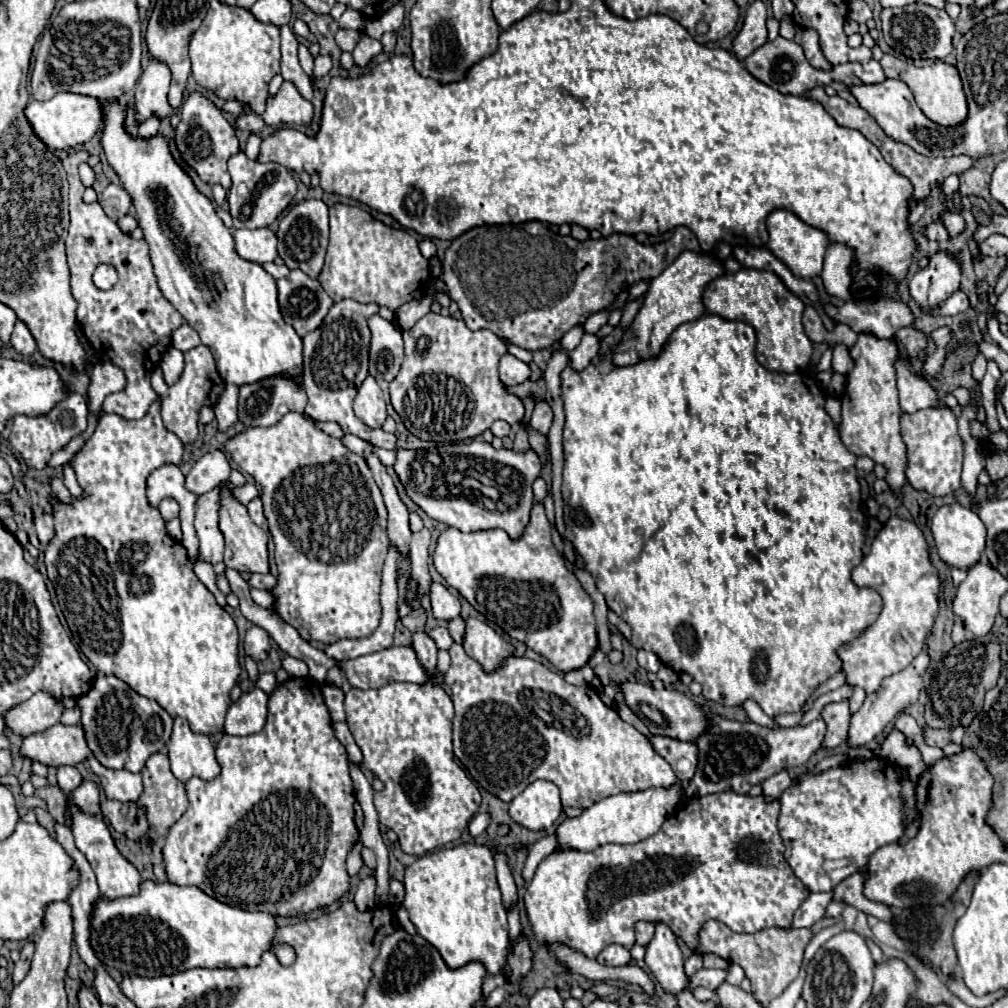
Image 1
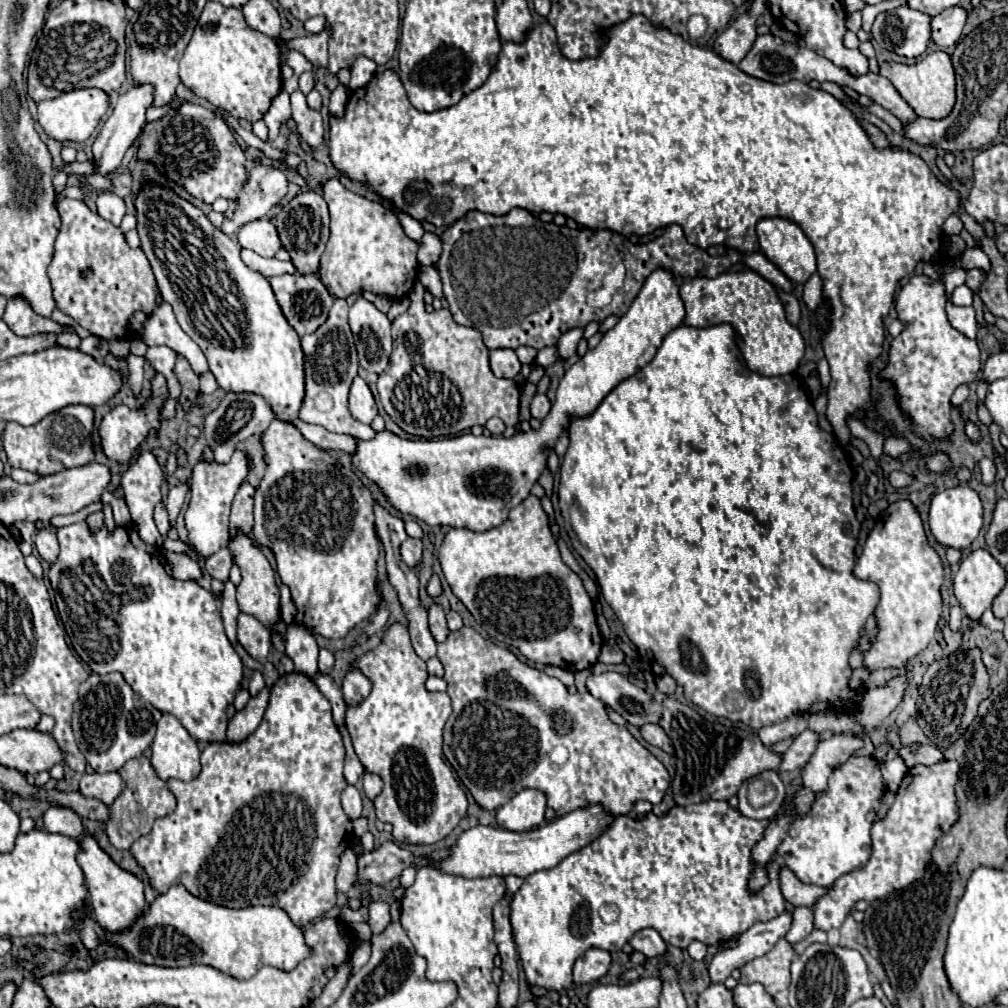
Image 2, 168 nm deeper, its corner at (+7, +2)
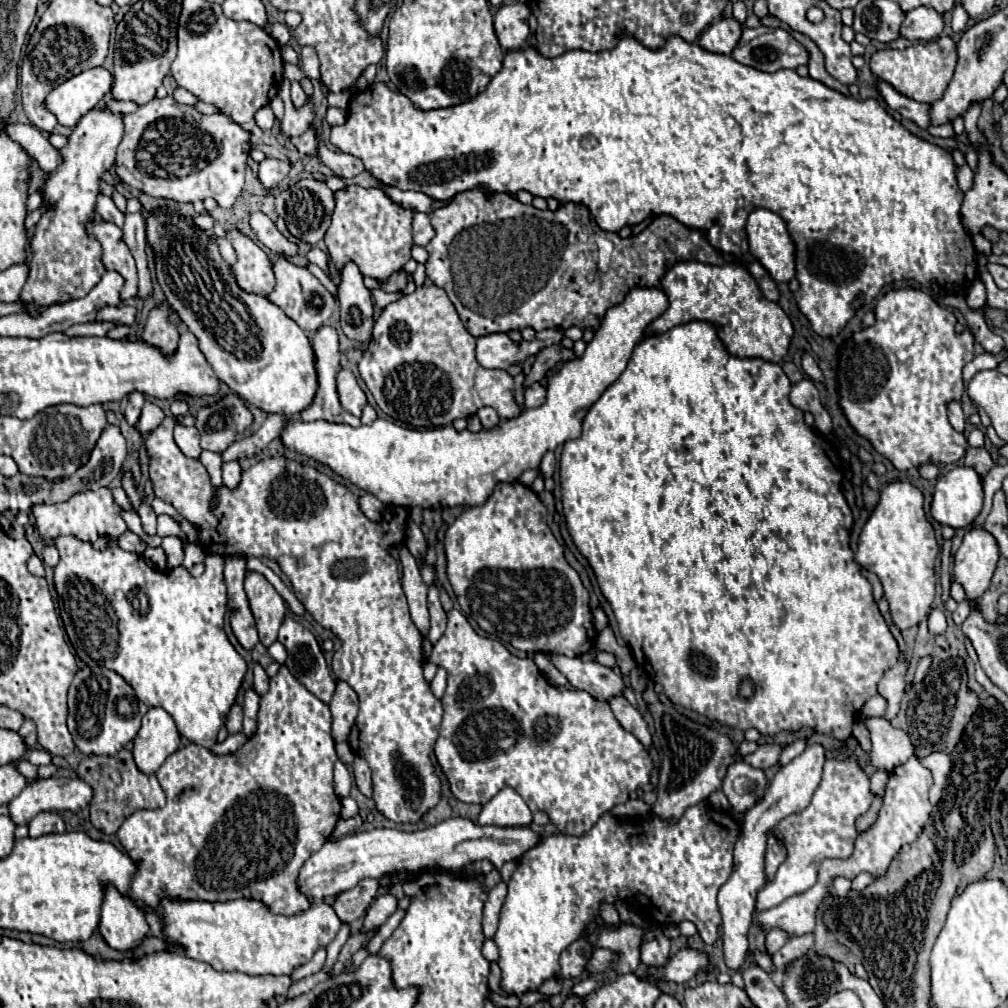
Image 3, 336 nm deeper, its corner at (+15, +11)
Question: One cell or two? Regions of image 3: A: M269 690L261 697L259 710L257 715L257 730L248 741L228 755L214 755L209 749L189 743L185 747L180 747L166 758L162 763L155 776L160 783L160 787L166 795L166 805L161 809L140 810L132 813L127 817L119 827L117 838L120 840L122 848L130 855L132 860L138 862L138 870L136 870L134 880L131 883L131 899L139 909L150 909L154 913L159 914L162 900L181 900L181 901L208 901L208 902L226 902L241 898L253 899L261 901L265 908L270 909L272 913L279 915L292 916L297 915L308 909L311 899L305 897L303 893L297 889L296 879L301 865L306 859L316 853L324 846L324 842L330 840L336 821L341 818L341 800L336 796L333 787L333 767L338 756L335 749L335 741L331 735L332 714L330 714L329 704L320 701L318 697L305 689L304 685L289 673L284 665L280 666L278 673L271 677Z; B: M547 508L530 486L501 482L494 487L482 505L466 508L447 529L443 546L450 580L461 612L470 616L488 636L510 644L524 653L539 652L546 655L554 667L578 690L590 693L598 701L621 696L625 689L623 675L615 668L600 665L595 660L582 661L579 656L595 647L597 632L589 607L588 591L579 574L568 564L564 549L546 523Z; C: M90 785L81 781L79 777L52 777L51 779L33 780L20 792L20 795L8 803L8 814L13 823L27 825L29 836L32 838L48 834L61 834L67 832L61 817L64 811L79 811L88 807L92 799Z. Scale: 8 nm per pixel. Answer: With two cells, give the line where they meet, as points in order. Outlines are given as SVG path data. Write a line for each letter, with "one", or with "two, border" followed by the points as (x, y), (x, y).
A: one
B: two, border (545, 654), (547, 652), (555, 652), (578, 657)
C: two, border (60, 814), (51, 811), (38, 812), (27, 825)

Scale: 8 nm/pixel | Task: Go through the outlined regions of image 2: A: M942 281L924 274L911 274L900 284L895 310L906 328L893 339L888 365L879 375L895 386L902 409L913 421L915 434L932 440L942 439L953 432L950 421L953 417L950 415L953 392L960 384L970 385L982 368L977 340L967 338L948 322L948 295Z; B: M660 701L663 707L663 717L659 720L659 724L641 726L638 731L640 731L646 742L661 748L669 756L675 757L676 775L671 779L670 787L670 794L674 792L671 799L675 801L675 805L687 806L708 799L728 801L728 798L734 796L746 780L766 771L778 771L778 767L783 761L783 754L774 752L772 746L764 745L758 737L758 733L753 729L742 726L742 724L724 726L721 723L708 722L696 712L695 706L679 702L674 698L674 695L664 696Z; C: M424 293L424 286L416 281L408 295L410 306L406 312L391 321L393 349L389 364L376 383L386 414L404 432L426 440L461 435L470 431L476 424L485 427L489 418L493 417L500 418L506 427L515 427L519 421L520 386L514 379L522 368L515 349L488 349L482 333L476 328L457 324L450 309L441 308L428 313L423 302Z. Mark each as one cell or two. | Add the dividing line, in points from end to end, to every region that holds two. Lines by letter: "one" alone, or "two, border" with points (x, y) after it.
A: one
B: two, border (658, 725), (664, 730), (671, 741), (675, 756)
C: two, border (490, 349), (488, 362), (491, 371), (498, 377), (513, 379)

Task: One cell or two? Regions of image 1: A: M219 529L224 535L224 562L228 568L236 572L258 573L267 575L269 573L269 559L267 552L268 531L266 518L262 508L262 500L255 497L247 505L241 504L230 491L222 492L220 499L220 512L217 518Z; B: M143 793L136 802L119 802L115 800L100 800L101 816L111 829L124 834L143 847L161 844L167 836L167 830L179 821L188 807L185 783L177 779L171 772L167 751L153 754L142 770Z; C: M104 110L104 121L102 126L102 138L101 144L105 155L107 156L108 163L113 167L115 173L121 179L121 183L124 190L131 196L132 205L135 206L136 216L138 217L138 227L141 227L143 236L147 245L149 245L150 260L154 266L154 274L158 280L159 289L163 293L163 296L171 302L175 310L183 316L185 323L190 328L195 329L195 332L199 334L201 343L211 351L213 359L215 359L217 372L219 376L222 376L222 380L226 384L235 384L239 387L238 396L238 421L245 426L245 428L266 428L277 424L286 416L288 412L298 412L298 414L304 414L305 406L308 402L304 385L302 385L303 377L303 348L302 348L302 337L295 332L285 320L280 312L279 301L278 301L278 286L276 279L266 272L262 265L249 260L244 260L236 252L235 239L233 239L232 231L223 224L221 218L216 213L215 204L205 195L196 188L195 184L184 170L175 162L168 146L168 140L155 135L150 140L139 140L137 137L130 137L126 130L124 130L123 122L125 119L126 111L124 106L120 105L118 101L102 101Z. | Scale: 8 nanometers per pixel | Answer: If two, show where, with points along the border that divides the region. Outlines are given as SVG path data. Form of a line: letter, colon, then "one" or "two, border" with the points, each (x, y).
A: two, border (246, 505), (246, 512), (250, 519), (264, 527)
B: two, border (136, 802), (144, 811), (148, 824), (148, 829), (139, 841)
C: two, border (301, 385), (286, 376), (267, 376), (239, 387)

